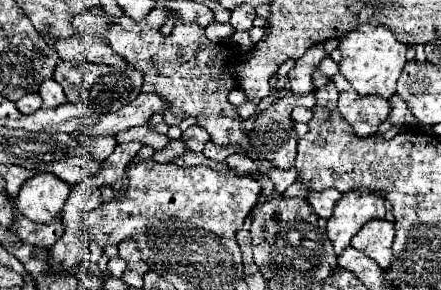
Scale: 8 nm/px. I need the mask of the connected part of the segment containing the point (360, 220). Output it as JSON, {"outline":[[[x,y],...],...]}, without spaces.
{"outline":[[[357,188],[345,192],[341,202],[333,208],[333,214],[327,222],[327,236],[333,242],[335,254],[341,254],[351,238],[375,218],[385,218],[385,198],[381,194],[373,194],[375,190]]]}

